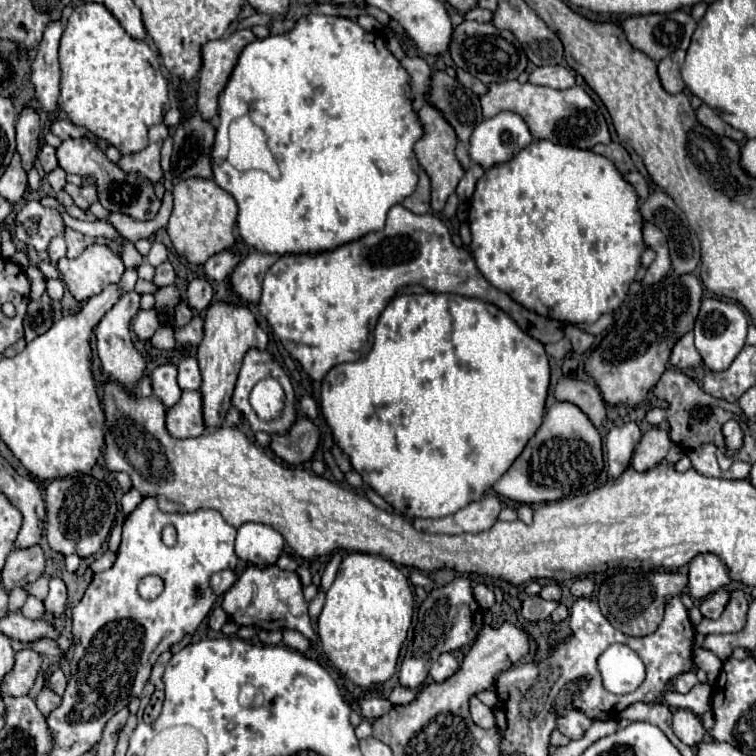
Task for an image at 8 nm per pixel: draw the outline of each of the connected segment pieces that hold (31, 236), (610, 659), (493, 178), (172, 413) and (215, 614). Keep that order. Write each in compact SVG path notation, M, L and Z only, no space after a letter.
M29 200L17 212L13 222L13 232L21 242L41 252L47 250L49 240L53 236L61 236L65 232L65 224L59 210L45 208L39 200Z
M611 644L599 658L603 686L613 694L631 694L645 680L645 664L625 644Z
M535 140L529 144L529 148L521 150L513 160L485 170L483 178L477 182L475 196L471 202L473 216L469 214L469 224L471 224L471 234L473 234L471 252L473 252L473 258L477 262L479 272L495 288L507 292L521 306L525 306L525 308L541 314L541 316L559 320L559 322L593 324L601 314L615 310L623 302L623 298L629 290L629 284L633 282L633 278L639 270L639 258L645 250L645 244L643 244L643 234L641 234L643 224L641 224L641 216L637 216L637 206L639 206L639 202L637 202L637 194L635 194L633 186L627 184L621 178L621 174L617 172L617 168L613 168L613 164L609 164L609 160L605 160L603 156L597 156L591 150L559 146L559 144L553 144L549 140Z
M183 392L181 400L167 410L167 430L175 438L197 438L207 432L203 422L201 392Z
M217 604L217 606L215 606L215 610L213 610L213 612L211 612L211 616L209 616L209 628L211 628L211 630L215 630L215 632L219 632L227 620L229 620L229 618L227 618L225 610Z

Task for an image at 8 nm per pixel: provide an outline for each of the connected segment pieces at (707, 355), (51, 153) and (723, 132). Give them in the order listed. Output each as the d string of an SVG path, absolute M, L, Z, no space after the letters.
M717 298L703 300L699 316L695 320L695 346L701 352L707 368L713 370L727 368L737 356L737 352L741 352L741 348L745 346L745 336L747 336L747 318L737 304Z
M43 146L41 152L39 152L39 162L43 166L45 172L51 172L55 170L59 164L57 164L57 154L55 154L55 148L53 146Z
M701 104L697 110L697 120L701 120L701 124L705 124L709 130L713 130L719 136L727 136L727 138L735 138L735 142L741 142L745 138L743 132L731 128L727 122L723 122L707 104Z

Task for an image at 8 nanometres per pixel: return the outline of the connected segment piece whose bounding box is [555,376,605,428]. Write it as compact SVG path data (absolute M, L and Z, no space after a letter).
M561 376L555 386L555 398L559 402L571 402L579 406L597 428L605 420L605 402L601 400L601 392L589 382L577 380L573 376Z

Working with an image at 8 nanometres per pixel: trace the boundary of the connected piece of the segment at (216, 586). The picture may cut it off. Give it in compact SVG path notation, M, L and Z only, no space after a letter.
M223 570L223 572L213 574L211 580L209 580L209 584L211 584L211 588L213 588L213 592L217 596L223 596L233 586L235 580L237 580L237 574L233 570Z

